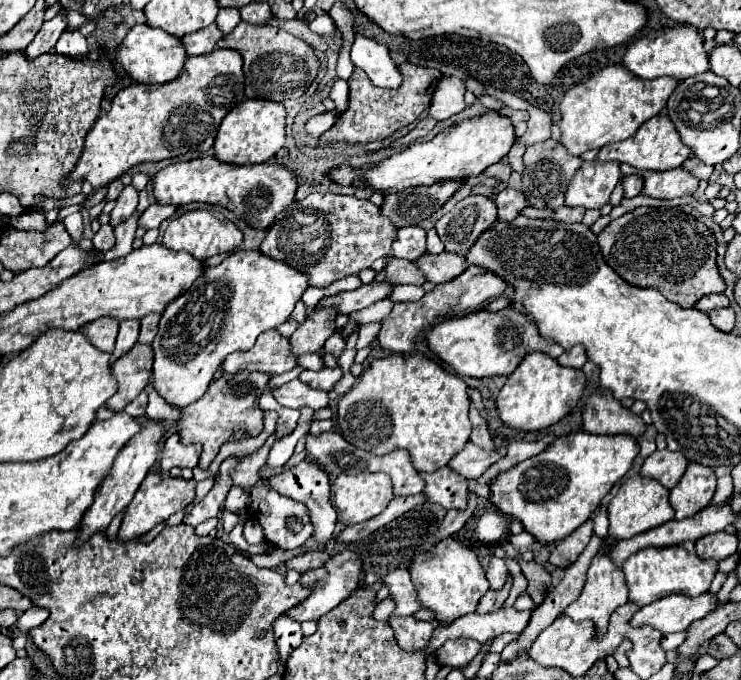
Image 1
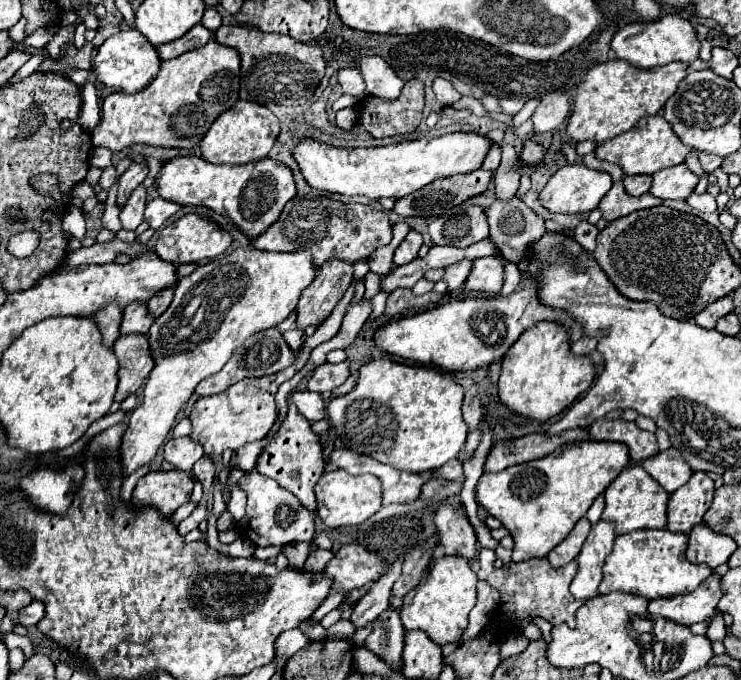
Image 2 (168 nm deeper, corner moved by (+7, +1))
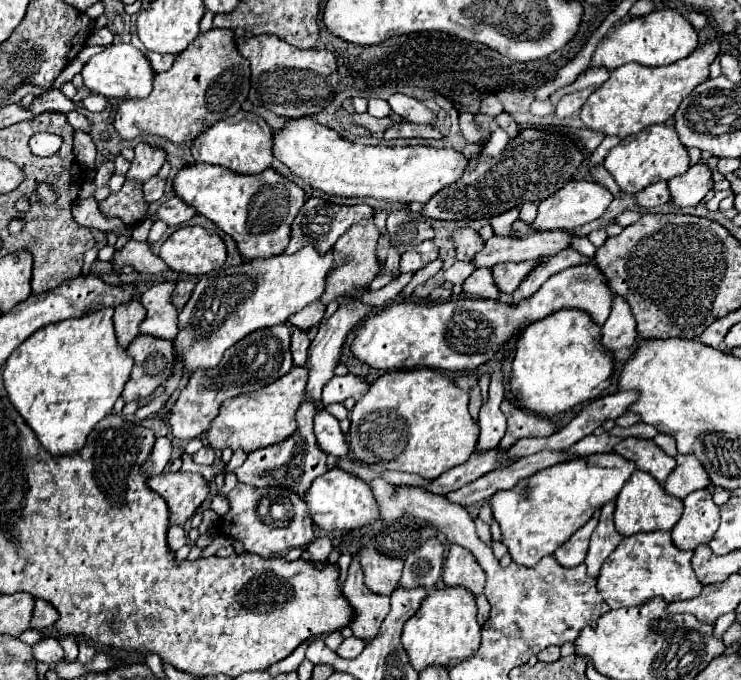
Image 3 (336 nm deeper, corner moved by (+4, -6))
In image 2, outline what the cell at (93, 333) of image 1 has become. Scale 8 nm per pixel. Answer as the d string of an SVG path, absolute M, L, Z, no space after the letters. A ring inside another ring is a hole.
M110 303L106 309L100 309L96 313L96 321L102 333L102 341L104 345L112 347L114 341L120 337L120 323L122 323L122 309L116 303Z

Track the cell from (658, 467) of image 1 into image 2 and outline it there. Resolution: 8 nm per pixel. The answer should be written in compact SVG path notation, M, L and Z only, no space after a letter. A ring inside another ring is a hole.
M674 447L650 457L650 461L644 461L642 467L668 493L674 493L678 487L686 485L694 473L690 469L688 461L682 457L682 453L678 453L678 449L674 449Z

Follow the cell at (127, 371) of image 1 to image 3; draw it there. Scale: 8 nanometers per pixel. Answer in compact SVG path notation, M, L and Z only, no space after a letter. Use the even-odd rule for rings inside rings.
M141 334L129 344L127 352L135 360L135 366L121 398L125 402L143 400L171 376L173 342Z

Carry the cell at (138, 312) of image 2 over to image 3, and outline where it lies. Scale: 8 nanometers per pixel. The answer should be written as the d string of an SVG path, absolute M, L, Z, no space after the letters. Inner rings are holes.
M163 282L151 286L145 294L141 294L139 302L147 310L147 316L139 326L141 334L167 340L173 340L177 336L177 308L171 304L173 288L175 284Z

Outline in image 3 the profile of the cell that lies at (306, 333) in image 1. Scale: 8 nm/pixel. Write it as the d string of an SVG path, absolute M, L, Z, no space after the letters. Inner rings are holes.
M363 220L355 226L351 226L333 246L333 260L335 266L331 268L329 276L327 276L327 286L325 292L321 294L319 302L321 304L331 304L337 298L349 298L353 296L357 290L369 286L373 282L373 278L379 274L379 262L375 258L375 250L377 250L377 240L379 240L379 230L375 228L373 220ZM345 258L349 258L349 262L345 262Z

